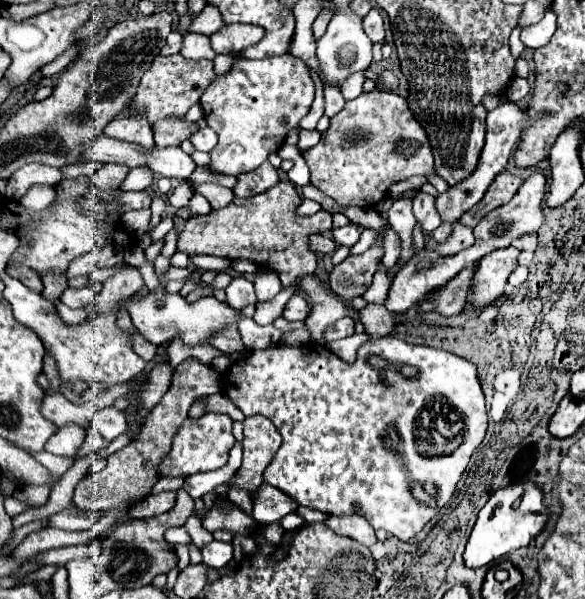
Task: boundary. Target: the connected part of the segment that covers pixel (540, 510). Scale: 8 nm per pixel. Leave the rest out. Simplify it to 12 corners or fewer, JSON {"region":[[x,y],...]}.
{"region":[[532,479],[498,489],[464,551],[484,567],[526,547],[550,509]]}

